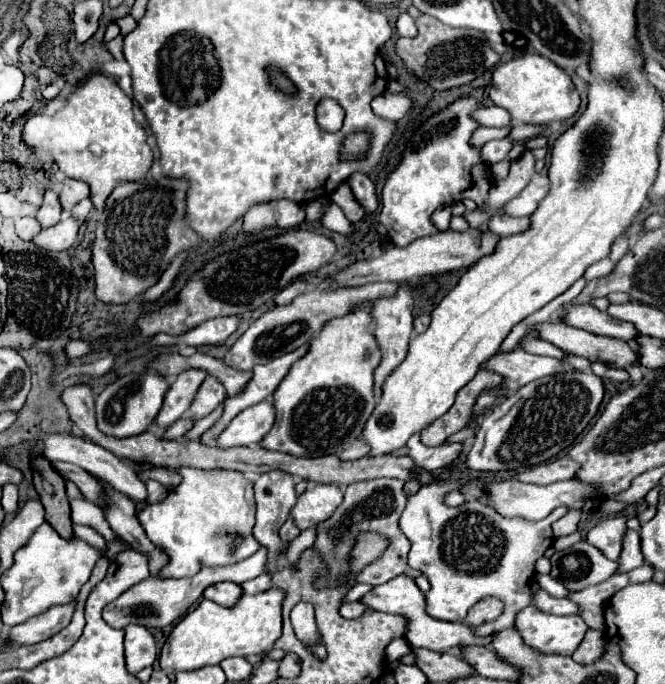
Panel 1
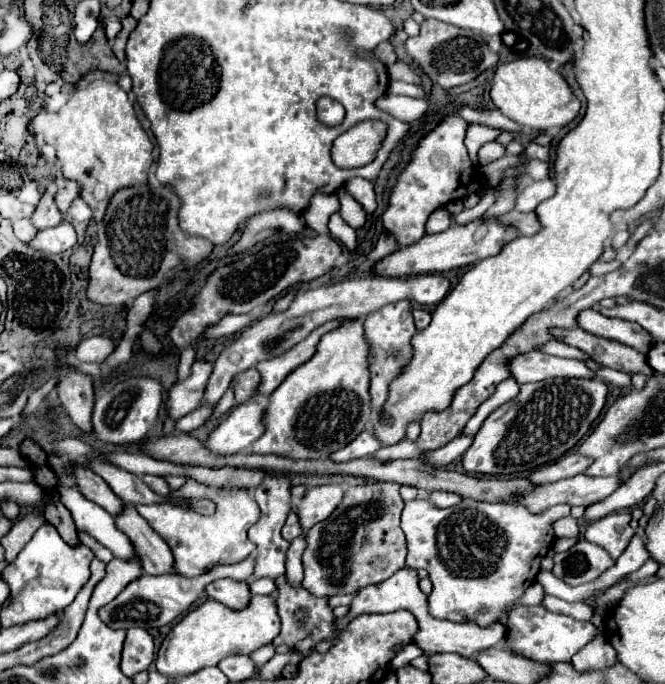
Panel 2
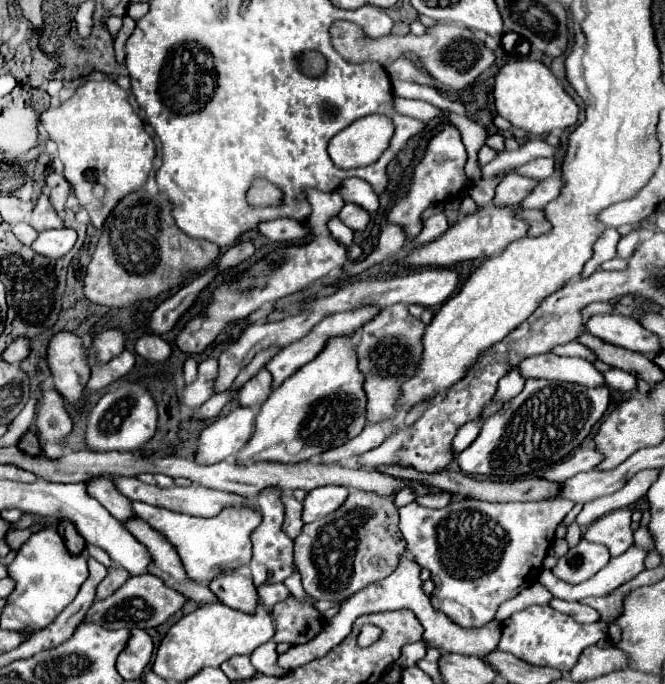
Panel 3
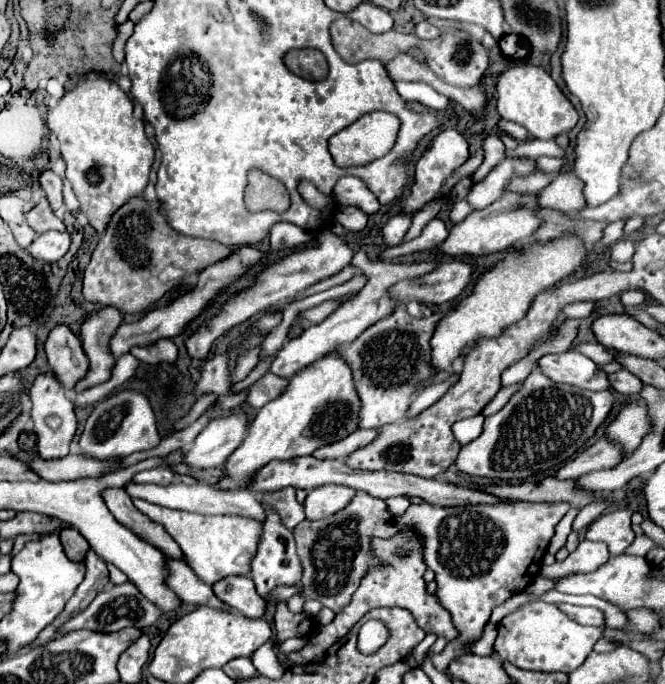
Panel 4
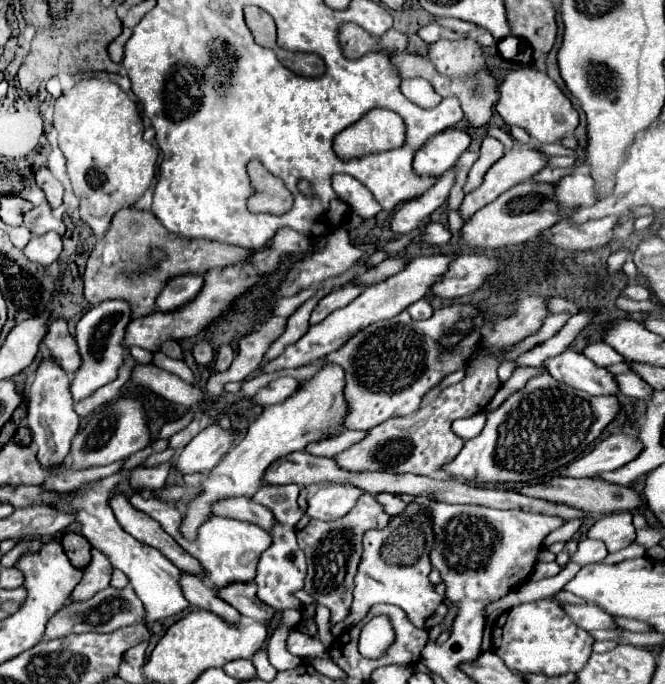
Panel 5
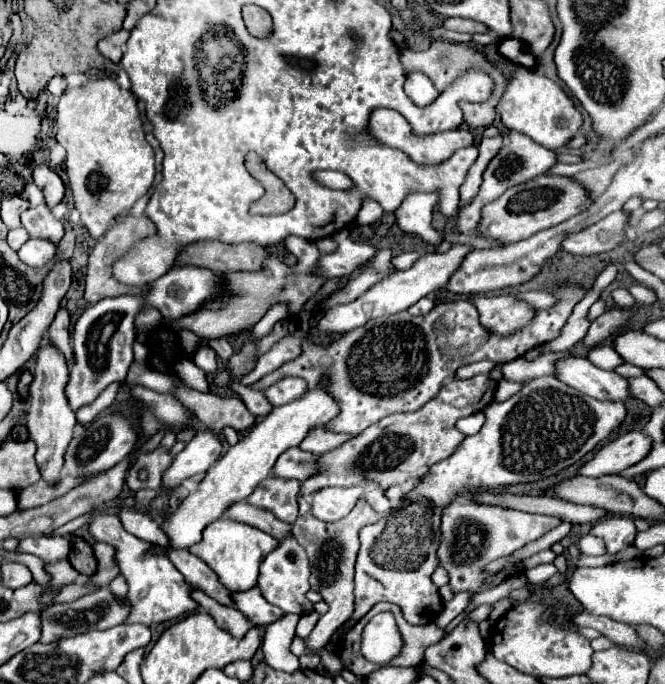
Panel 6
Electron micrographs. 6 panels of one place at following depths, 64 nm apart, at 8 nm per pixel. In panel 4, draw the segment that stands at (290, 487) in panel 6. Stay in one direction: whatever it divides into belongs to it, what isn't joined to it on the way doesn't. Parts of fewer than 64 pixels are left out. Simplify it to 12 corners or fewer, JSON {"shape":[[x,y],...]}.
{"shape":[[294,488],[264,494],[290,532],[304,520]]}

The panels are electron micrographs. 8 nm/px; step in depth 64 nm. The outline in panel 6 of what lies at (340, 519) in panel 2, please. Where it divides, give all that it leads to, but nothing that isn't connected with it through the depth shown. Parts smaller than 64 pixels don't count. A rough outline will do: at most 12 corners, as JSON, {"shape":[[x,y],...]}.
{"shape":[[360,498],[340,522],[298,516],[310,590],[330,610],[306,644],[322,648],[354,610],[358,532],[382,516]]}

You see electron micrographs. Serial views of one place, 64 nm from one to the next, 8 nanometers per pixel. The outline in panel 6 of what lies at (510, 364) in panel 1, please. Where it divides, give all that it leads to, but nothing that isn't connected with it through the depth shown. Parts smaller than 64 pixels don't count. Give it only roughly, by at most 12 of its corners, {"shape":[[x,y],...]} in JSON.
{"shape":[[568,354],[556,376],[592,398],[628,400],[626,378]]}

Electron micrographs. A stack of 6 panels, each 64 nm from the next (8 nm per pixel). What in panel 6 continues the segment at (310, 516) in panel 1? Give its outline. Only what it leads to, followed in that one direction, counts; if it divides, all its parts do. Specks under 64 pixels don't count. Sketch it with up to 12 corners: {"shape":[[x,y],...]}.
{"shape":[[362,486],[322,488],[312,514],[342,520],[362,496]]}

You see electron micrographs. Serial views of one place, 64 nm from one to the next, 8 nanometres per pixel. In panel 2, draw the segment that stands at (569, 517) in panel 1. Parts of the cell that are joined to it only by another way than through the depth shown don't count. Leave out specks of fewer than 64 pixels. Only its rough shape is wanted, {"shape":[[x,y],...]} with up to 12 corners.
{"shape":[[574,516],[554,522],[554,534],[566,538],[578,536]]}

